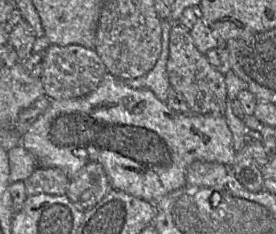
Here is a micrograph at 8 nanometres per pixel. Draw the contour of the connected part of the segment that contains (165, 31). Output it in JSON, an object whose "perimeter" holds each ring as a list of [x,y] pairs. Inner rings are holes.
{"perimeter":[[[170,19],[161,20],[162,24],[162,49],[160,56],[151,71],[147,74],[126,81],[134,89],[148,89],[155,96],[166,104],[166,99],[170,89],[170,83],[167,74],[167,61],[169,58],[169,40],[170,32],[174,23]]]}

